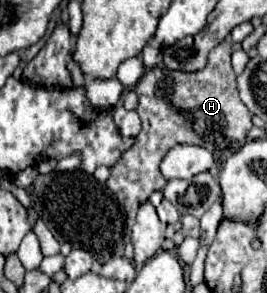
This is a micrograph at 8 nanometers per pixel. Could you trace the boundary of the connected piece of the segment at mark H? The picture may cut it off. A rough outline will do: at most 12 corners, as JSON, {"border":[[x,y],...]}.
{"border":[[231,46],[199,72],[149,68],[143,122],[111,168],[127,226],[161,190],[175,144],[221,152],[245,140]]}

